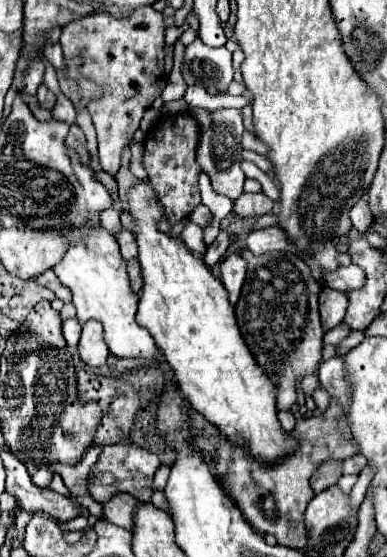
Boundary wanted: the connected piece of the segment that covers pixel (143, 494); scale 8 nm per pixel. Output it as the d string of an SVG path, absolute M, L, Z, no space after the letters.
M115 443L103 447L97 463L91 469L91 479L89 479L89 493L95 501L105 503L109 501L115 493L129 493L133 497L139 497L139 501L149 501L151 499L151 485L153 485L153 475L157 467L161 465L159 457L139 445L133 443Z

